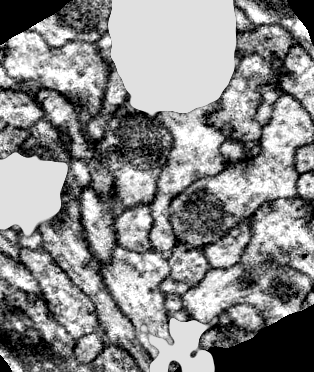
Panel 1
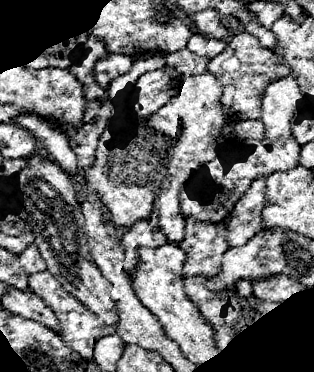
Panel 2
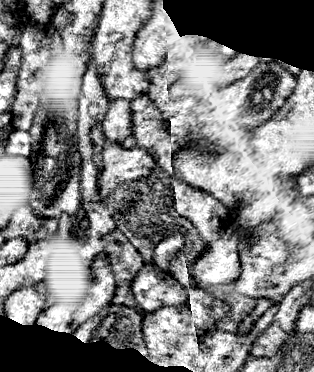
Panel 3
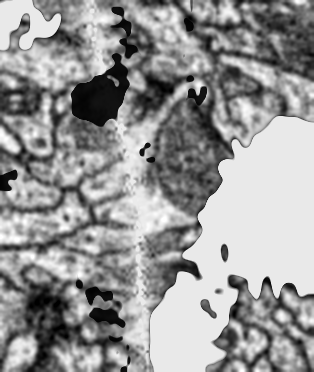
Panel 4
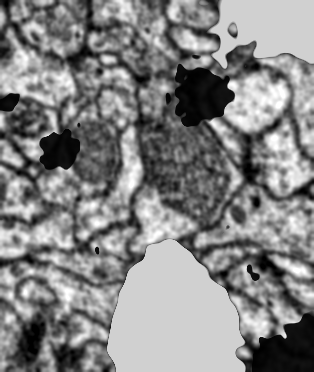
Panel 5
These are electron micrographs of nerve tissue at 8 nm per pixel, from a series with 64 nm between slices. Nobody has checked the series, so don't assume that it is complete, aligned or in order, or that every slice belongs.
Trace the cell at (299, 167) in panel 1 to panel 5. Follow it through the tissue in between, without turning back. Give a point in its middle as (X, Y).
(96, 41)

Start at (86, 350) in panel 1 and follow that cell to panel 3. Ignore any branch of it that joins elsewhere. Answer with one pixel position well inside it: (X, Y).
(38, 7)

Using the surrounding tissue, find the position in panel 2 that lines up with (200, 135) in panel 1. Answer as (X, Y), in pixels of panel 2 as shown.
(196, 119)

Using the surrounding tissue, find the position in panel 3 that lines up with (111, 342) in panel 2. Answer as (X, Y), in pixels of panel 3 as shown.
(48, 16)

